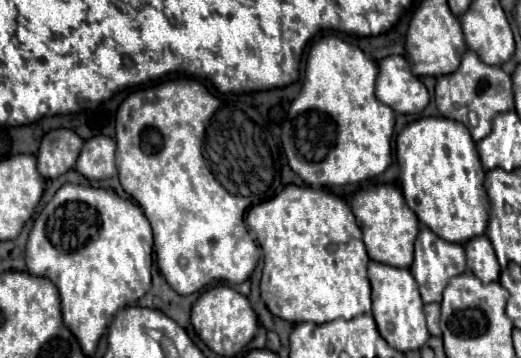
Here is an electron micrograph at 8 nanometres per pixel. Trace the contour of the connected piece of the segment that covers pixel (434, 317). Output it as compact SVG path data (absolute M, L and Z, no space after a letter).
M426 304L424 306L424 314L428 318L428 332L432 336L440 336L440 328L438 328L438 322L440 322L440 304Z

